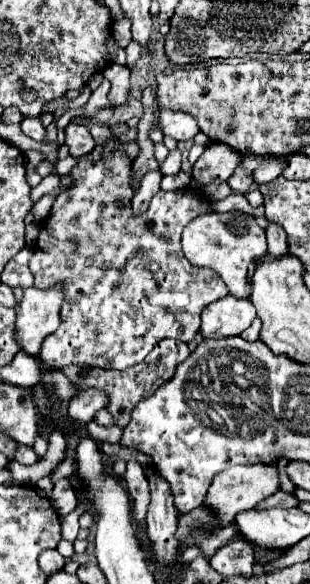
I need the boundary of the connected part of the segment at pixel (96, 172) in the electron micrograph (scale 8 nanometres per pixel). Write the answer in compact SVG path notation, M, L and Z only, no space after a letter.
M91 124L89 126L89 132L95 140L95 146L101 146L103 148L103 154L101 154L101 160L93 162L89 156L81 156L79 162L75 164L75 168L71 170L71 176L75 178L73 186L63 190L63 194L57 196L53 208L51 208L51 214L49 218L45 220L43 228L41 228L41 234L37 238L37 244L35 244L35 252L29 260L29 270L31 274L35 276L35 288L39 290L47 290L55 284L61 284L63 286L63 304L61 304L61 326L57 328L57 332L53 332L51 336L45 338L43 342L43 348L41 348L41 354L39 358L51 366L51 368L63 368L63 366L69 366L69 364L75 364L75 366L85 366L85 368L115 368L115 370L125 370L129 366L135 366L139 362L145 360L145 356L155 348L155 344L159 340L165 340L165 338L175 338L175 340L181 340L181 342L189 342L195 338L195 334L199 332L199 316L203 312L203 308L219 298L225 298L229 294L229 288L223 284L221 276L211 270L211 268L199 268L199 266L193 266L191 262L187 262L187 258L183 256L181 252L181 232L183 228L195 220L199 214L205 214L205 212L213 212L211 204L207 198L201 198L197 196L195 192L191 192L189 188L181 188L181 190L171 190L171 192L165 192L165 190L159 190L151 202L149 202L149 208L143 212L143 214L133 214L131 210L131 196L127 196L127 180L131 180L131 158L125 154L125 148L121 144L121 140L111 132L111 128L107 124Z

